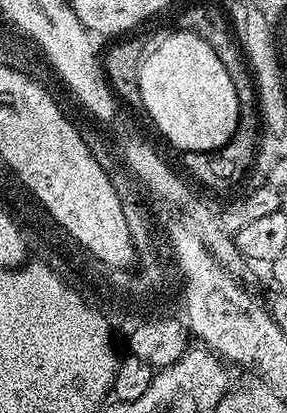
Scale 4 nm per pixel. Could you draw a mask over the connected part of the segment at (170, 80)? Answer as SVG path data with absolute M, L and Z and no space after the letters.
M193 30L174 32L143 55L138 86L141 111L150 115L163 138L175 144L179 153L217 153L238 131L236 86L212 46Z

